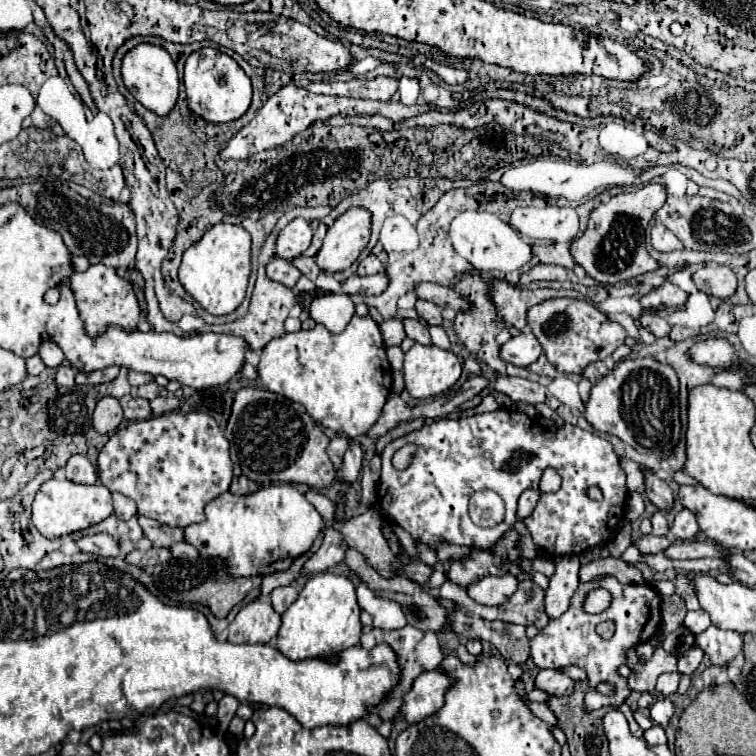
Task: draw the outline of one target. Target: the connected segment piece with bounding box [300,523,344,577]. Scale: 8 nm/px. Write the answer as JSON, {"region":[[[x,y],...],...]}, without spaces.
{"region":[[[328,523],[322,547],[302,565],[300,577],[326,571],[326,569],[338,565],[342,559],[344,559],[344,537],[336,527],[332,527],[332,523]]]}

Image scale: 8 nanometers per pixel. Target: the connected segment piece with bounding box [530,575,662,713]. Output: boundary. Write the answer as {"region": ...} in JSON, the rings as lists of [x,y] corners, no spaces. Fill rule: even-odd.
{"region":[[[612,575],[592,579],[588,583],[580,583],[580,587],[576,589],[576,593],[572,597],[572,605],[564,615],[550,621],[544,629],[540,629],[540,633],[534,639],[530,639],[530,651],[532,651],[530,657],[532,657],[534,665],[540,669],[558,669],[558,667],[566,667],[566,665],[576,665],[576,667],[584,669],[588,675],[588,683],[590,683],[590,689],[584,697],[586,713],[592,713],[600,707],[618,707],[632,693],[632,689],[628,687],[628,679],[618,673],[618,667],[626,663],[626,651],[628,649],[634,649],[636,645],[646,643],[654,637],[660,623],[662,623],[660,593],[654,591],[652,585],[648,585],[648,583],[624,585]],[[598,587],[610,589],[612,601],[610,601],[610,607],[606,611],[592,615],[592,613],[584,611],[584,597],[590,589],[598,589]],[[604,621],[616,623],[616,631],[610,639],[604,639],[596,633],[596,627]],[[600,681],[614,683],[618,691],[614,695],[602,695],[602,693],[594,691],[594,687]]]}

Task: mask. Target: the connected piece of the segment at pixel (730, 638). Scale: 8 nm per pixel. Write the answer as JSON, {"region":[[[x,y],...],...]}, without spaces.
{"region":[[[710,625],[704,633],[694,637],[696,645],[708,655],[712,665],[724,667],[742,653],[742,635],[732,631],[720,631]]]}

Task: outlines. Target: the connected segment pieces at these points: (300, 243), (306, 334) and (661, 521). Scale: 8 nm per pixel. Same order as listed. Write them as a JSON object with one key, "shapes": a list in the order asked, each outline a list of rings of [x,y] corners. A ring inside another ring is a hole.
{"shapes":[[[[298,217],[298,219],[290,221],[280,231],[278,241],[276,241],[276,255],[282,257],[282,259],[292,261],[294,257],[300,257],[308,249],[310,239],[312,239],[312,227],[310,227],[310,223]]],[[[358,315],[352,317],[346,331],[342,331],[340,335],[330,333],[328,329],[324,329],[324,325],[316,325],[310,331],[300,329],[298,333],[286,333],[284,337],[268,341],[262,349],[260,363],[256,369],[260,385],[264,389],[302,403],[318,425],[332,429],[340,435],[344,433],[350,439],[368,433],[368,429],[376,423],[392,385],[392,369],[386,359],[380,327],[372,321],[372,317]]],[[[662,511],[654,513],[654,517],[652,517],[652,527],[654,527],[654,529],[652,529],[652,535],[662,537],[662,535],[668,533],[668,521],[666,521],[666,517],[664,517]]]]}

